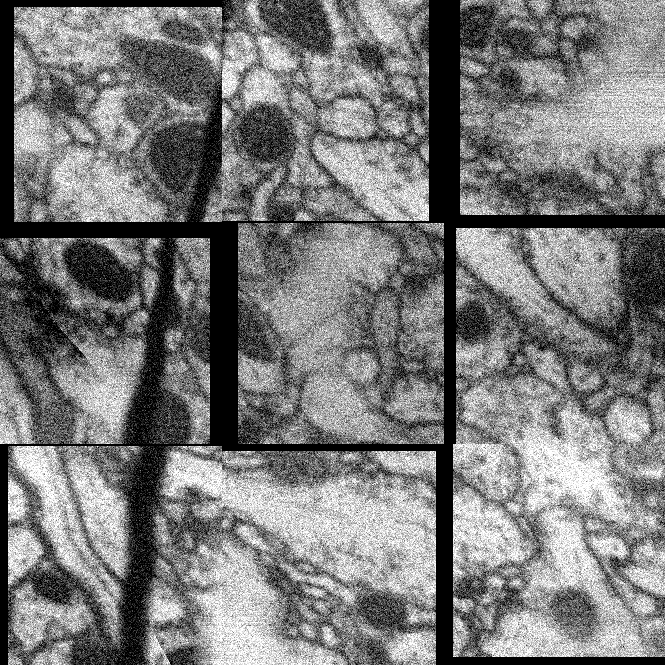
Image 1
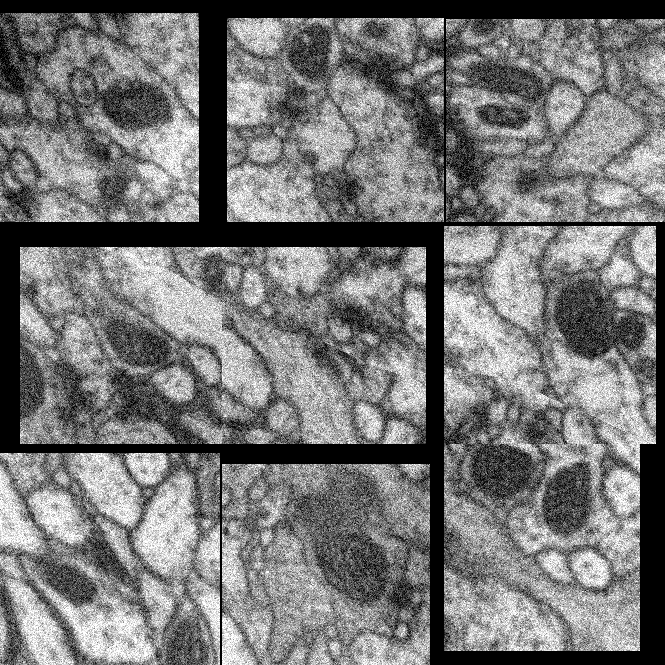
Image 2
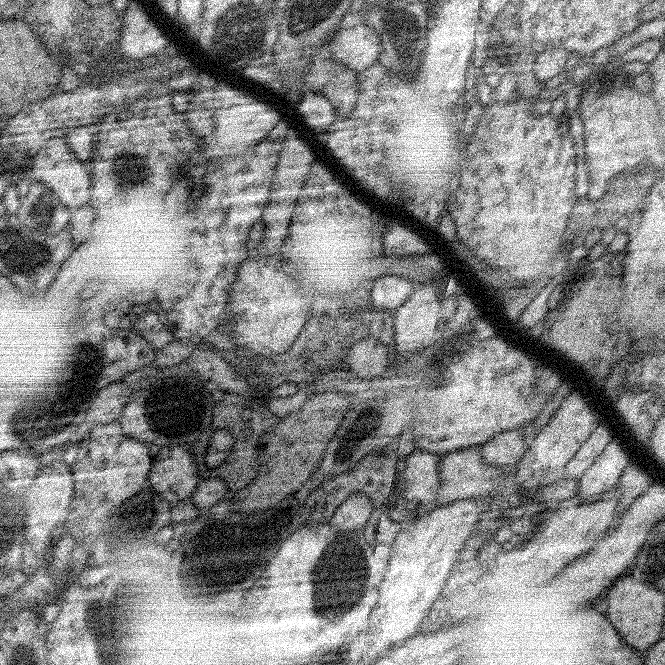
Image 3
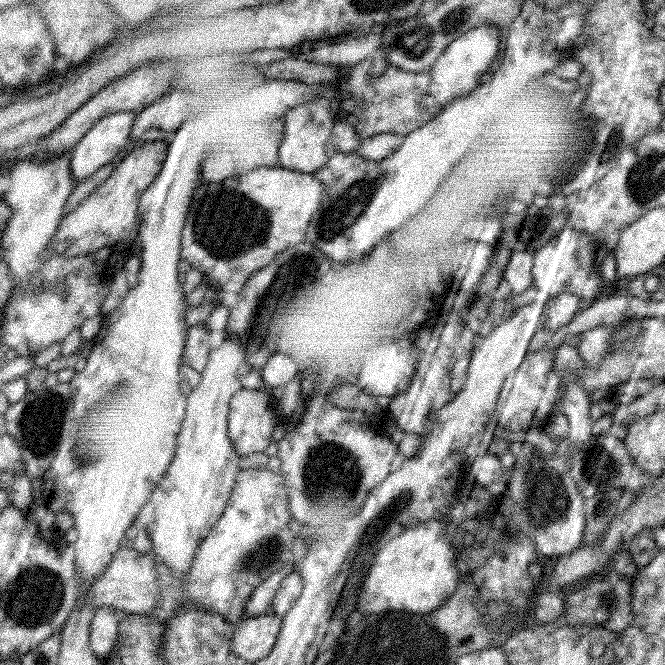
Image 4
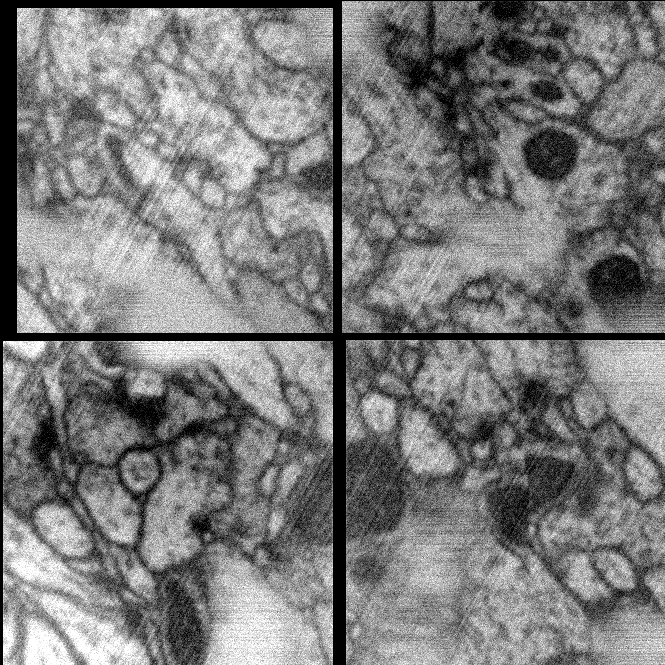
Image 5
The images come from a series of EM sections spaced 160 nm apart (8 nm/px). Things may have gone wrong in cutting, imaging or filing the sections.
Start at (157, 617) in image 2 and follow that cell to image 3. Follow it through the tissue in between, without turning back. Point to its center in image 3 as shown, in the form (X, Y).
(588, 452)

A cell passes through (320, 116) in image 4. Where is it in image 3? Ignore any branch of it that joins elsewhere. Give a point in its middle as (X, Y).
(421, 478)

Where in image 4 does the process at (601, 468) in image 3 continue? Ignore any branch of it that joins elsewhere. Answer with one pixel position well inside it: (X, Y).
(108, 137)

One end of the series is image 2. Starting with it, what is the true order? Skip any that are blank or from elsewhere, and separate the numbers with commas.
2, 5, 3, 1, 4

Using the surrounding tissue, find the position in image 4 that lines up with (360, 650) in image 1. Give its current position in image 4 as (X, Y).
(3, 406)

